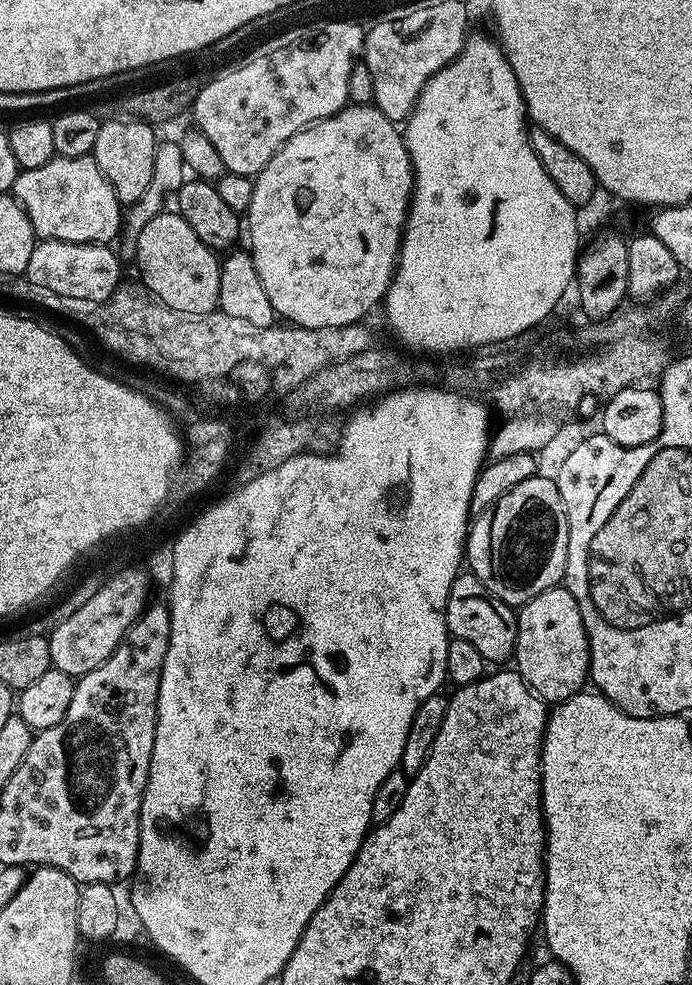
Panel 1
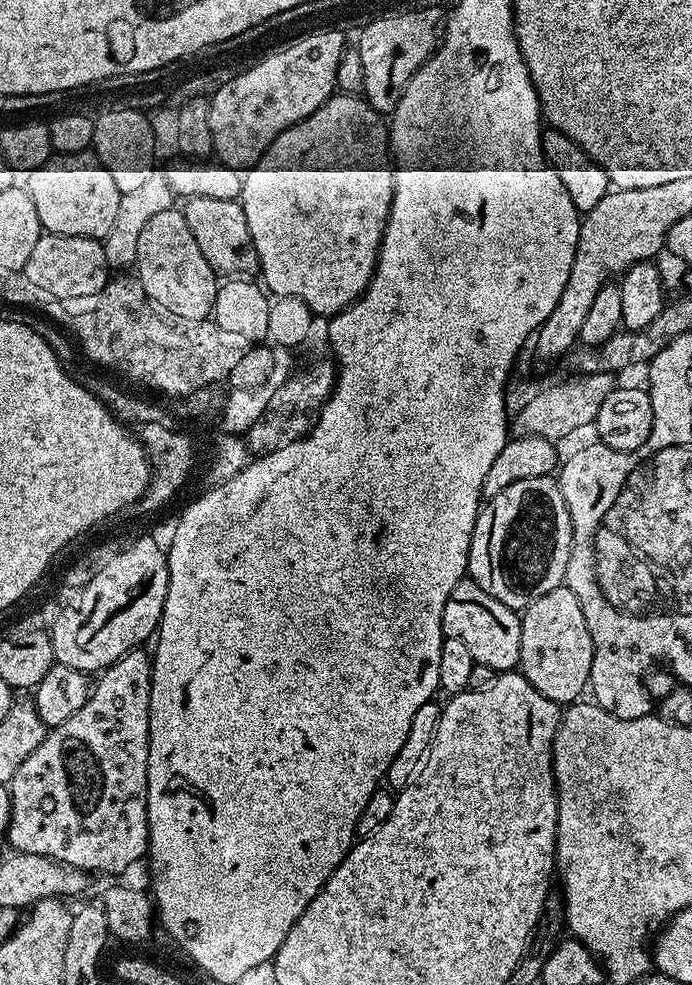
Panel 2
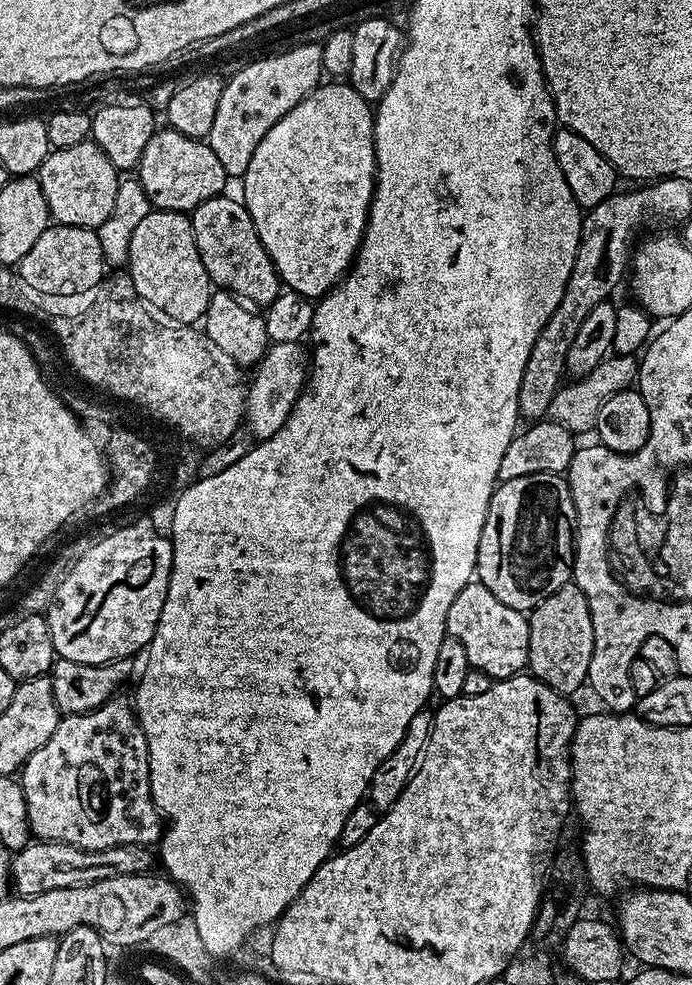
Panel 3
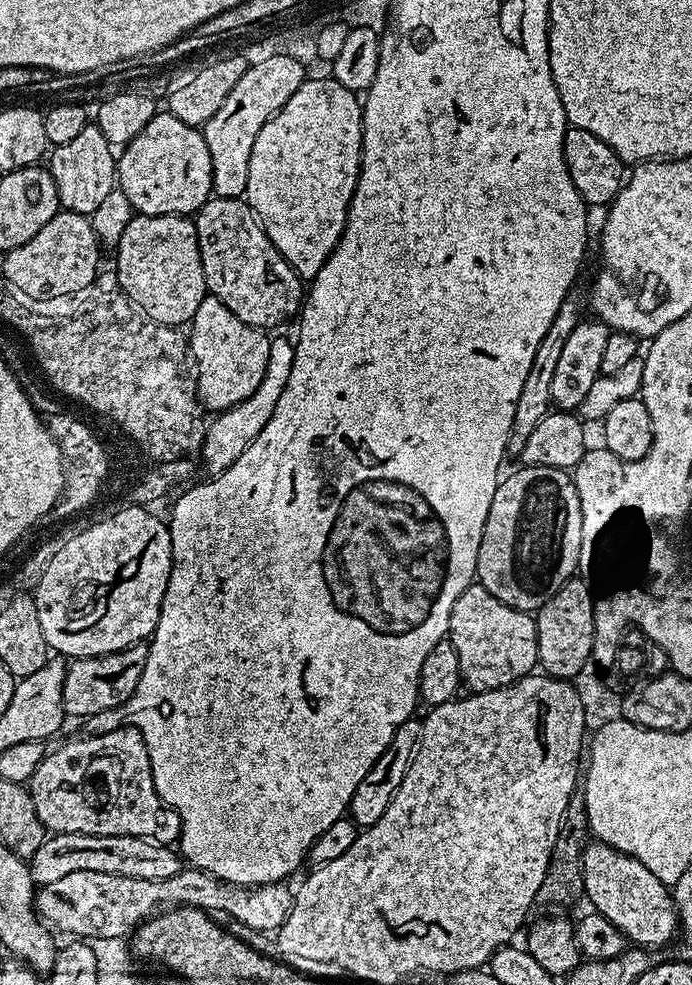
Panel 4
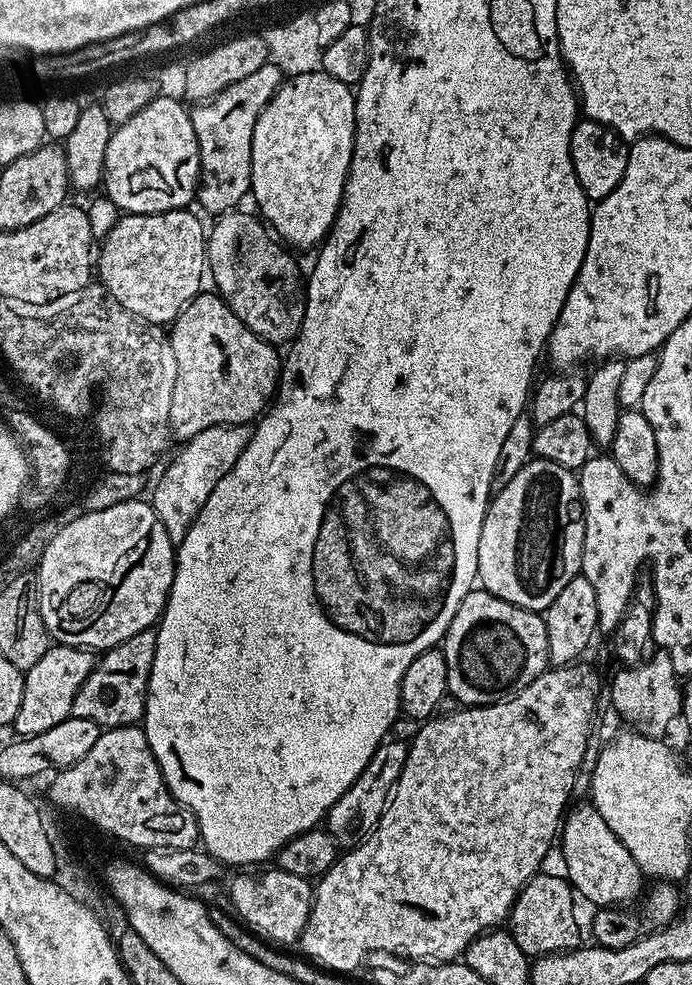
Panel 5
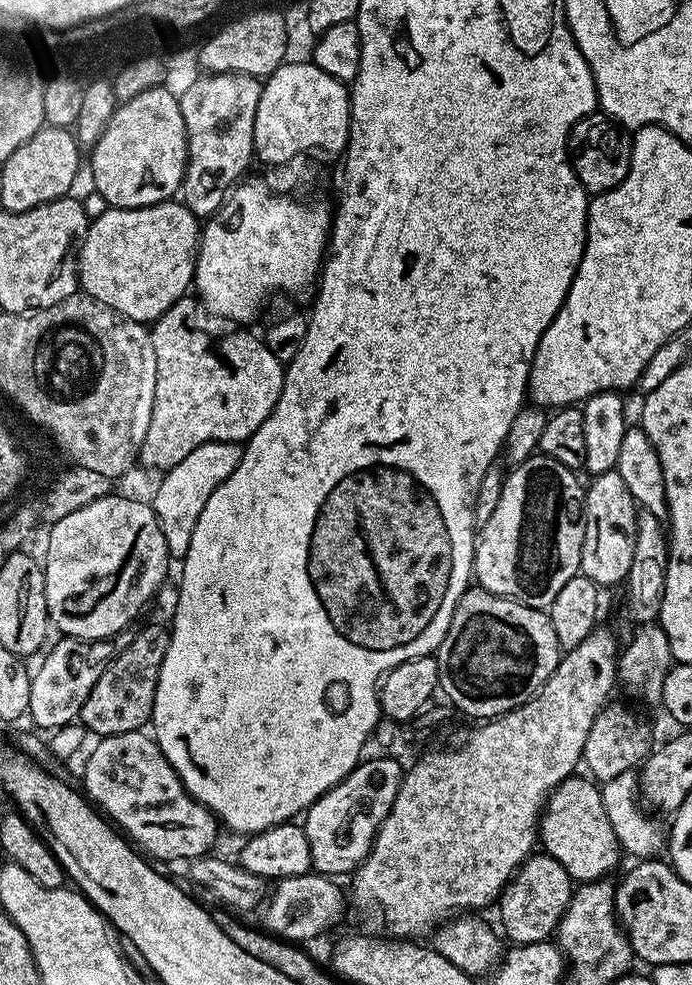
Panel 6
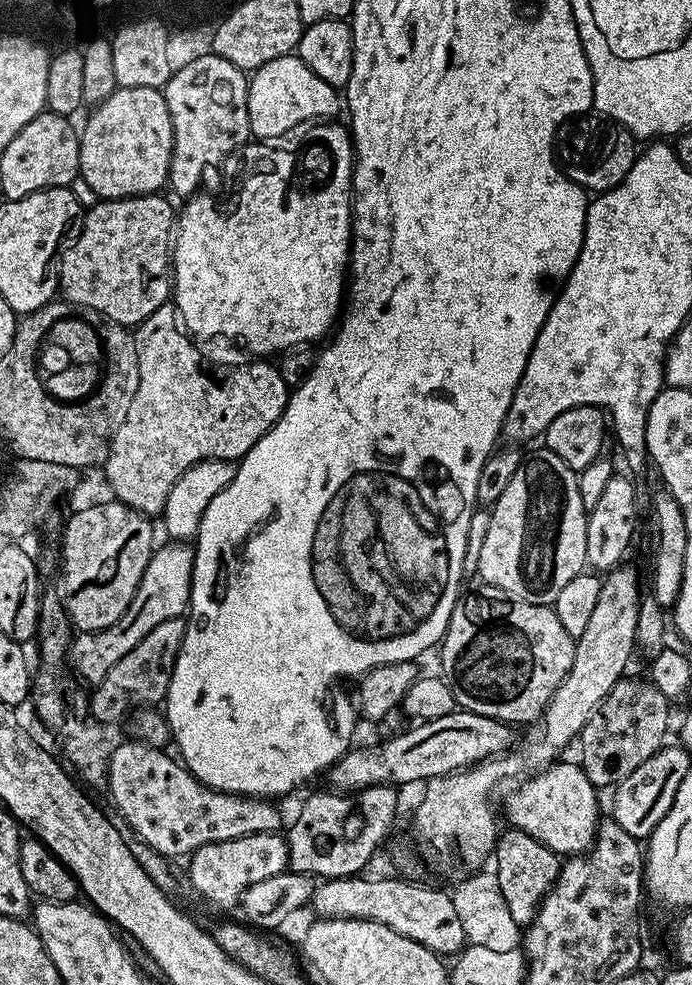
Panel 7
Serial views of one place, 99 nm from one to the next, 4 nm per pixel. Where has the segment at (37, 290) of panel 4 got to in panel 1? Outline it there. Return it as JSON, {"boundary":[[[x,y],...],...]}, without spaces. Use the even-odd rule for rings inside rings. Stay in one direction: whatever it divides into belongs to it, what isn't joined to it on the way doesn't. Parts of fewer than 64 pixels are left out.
{"boundary":[[[40,240],[34,246],[34,254],[30,254],[30,266],[26,266],[23,275],[34,286],[46,286],[46,290],[54,290],[54,294],[62,298],[102,302],[110,298],[110,294],[114,294],[114,290],[120,287],[120,267],[120,257],[108,244]]]}

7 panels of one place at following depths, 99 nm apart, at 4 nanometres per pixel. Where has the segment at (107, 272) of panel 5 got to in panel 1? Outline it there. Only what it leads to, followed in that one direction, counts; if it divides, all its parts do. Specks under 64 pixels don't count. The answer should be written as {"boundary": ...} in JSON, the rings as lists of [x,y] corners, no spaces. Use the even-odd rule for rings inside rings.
{"boundary":[[[179,211],[160,212],[143,226],[142,232],[138,235],[134,264],[135,267],[140,267],[139,279],[144,287],[149,288],[152,294],[166,306],[186,314],[206,314],[217,311],[220,303],[220,260],[217,253],[208,248],[206,242],[202,242],[202,238],[194,234],[194,230],[190,230],[187,222],[180,217]]]}

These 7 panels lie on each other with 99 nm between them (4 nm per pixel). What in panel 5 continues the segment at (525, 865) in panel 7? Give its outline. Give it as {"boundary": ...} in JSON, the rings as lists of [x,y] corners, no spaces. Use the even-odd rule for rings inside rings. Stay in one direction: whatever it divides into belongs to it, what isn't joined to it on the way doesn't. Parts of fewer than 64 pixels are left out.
{"boundary":[[[539,872],[519,892],[507,919],[508,931],[522,952],[535,958],[550,953],[567,952],[581,945],[580,926],[575,912],[575,891],[563,876]]]}

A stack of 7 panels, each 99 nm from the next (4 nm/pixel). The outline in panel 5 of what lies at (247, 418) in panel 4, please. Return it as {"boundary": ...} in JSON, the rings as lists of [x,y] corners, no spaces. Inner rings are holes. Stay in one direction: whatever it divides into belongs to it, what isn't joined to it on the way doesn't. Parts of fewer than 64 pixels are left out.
{"boundary":[[[223,424],[202,430],[185,441],[184,450],[167,466],[152,492],[150,503],[174,546],[184,540],[186,530],[214,492],[215,486],[233,469],[242,450],[249,444],[252,429],[251,425]]]}

